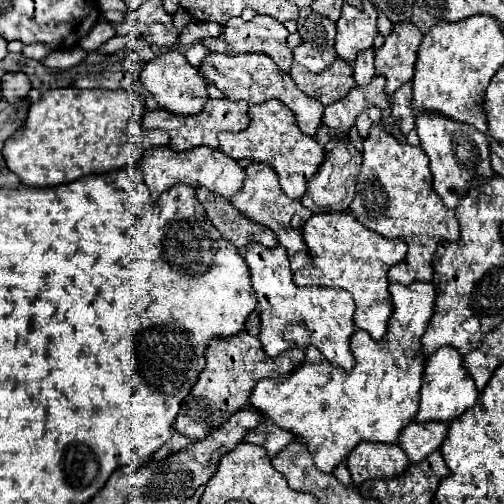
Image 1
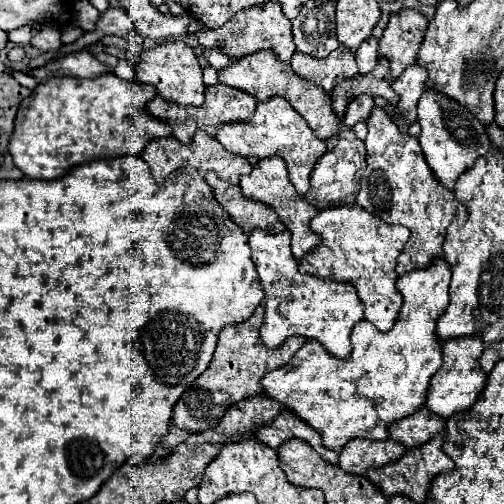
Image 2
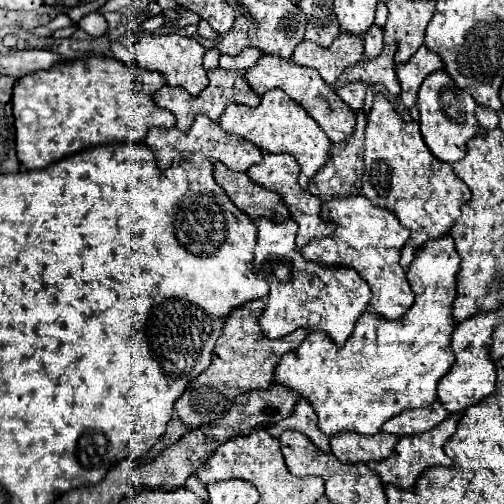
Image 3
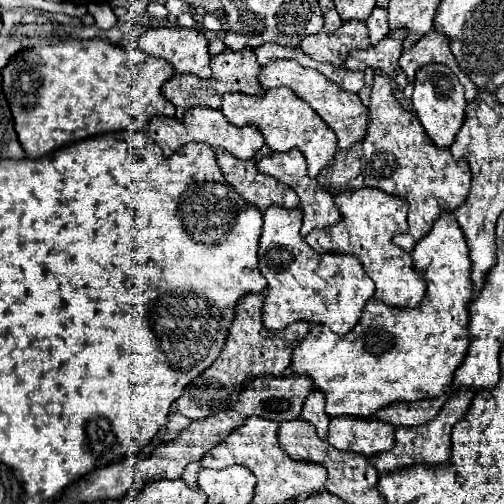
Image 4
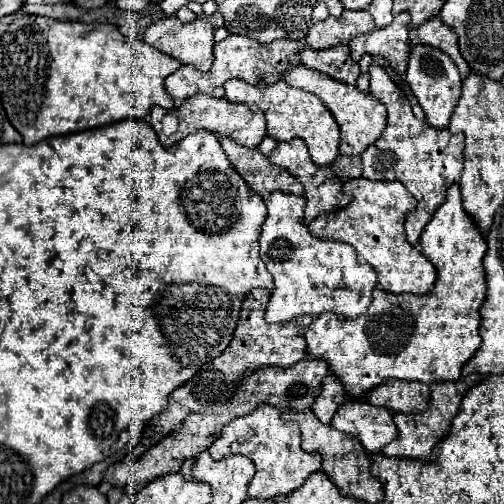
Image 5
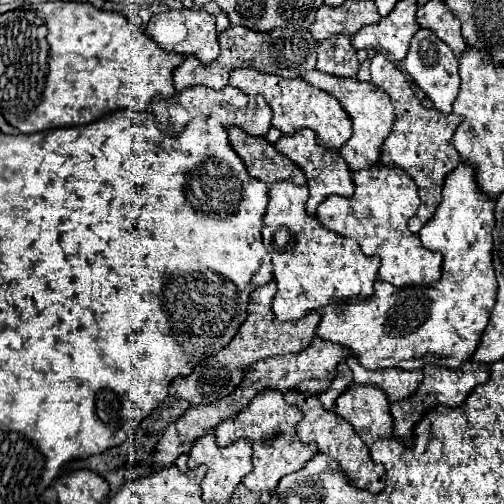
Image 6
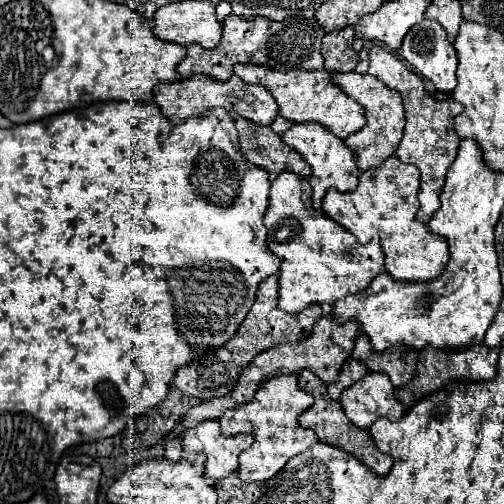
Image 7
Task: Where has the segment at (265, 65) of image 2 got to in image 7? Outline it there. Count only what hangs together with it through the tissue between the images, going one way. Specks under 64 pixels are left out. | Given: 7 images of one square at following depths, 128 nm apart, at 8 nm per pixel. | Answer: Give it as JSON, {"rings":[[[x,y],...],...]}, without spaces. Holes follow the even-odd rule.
{"rings":[[[356,72],[332,74],[332,84],[334,82],[338,84],[338,88],[342,88],[344,94],[348,94],[354,102],[358,102],[366,114],[366,126],[344,140],[344,144],[356,154],[358,170],[364,172],[368,168],[380,166],[386,158],[392,156],[392,152],[400,144],[400,138],[404,132],[404,108],[402,108],[400,94],[396,90],[384,86],[380,80],[376,80],[370,74],[364,74],[364,76],[356,74]]]}

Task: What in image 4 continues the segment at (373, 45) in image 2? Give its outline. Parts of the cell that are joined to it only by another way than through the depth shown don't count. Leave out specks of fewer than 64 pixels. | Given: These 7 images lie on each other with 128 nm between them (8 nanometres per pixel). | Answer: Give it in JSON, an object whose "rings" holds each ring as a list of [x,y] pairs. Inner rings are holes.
{"rings":[[[374,8],[374,12],[372,12],[372,16],[368,18],[366,26],[368,26],[370,44],[378,44],[378,42],[390,32],[390,28],[388,28],[388,10],[384,10],[384,8]]]}

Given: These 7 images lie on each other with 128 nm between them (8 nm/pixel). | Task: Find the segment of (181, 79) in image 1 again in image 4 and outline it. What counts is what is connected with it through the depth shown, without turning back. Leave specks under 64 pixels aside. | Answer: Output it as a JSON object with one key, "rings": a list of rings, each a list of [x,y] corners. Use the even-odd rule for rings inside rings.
{"rings":[[[150,28],[138,38],[138,48],[148,56],[170,62],[178,74],[210,78],[208,40],[194,28]]]}

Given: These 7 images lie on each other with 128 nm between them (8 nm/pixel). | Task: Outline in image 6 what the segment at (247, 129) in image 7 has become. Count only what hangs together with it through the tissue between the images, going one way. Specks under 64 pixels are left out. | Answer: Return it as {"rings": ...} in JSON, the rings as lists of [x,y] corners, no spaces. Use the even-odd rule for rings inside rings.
{"rings":[[[230,126],[228,128],[228,140],[234,152],[242,158],[248,174],[264,184],[274,182],[292,182],[298,186],[304,186],[304,172],[292,164],[286,156],[276,152],[272,144],[268,144],[264,138],[248,136],[240,128]]]}

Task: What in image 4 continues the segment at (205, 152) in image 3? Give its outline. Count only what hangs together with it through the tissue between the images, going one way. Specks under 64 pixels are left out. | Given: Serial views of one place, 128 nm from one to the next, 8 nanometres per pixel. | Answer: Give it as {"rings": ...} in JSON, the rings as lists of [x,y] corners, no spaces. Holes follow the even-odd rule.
{"rings":[[[190,108],[184,116],[184,122],[178,122],[176,118],[160,118],[154,116],[148,124],[148,136],[162,148],[164,156],[172,156],[176,150],[180,150],[186,142],[204,142],[210,148],[224,148],[228,150],[232,156],[236,156],[238,160],[252,160],[256,156],[256,152],[264,146],[264,140],[258,132],[258,128],[252,126],[244,126],[244,128],[236,128],[232,124],[226,122],[226,118],[220,114],[220,110],[212,110],[212,108]]]}

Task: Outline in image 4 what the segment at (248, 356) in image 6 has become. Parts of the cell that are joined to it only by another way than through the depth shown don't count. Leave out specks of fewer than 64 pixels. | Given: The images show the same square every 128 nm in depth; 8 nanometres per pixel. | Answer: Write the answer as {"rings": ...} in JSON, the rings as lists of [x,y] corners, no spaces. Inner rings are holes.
{"rings":[[[248,294],[240,298],[236,304],[236,316],[228,330],[226,344],[216,358],[216,362],[206,368],[198,380],[192,386],[184,388],[184,394],[176,400],[176,410],[184,414],[190,420],[200,420],[204,416],[212,416],[216,412],[228,410],[236,402],[236,394],[240,392],[240,386],[244,388],[250,376],[284,376],[290,366],[290,356],[294,348],[304,340],[310,324],[308,322],[294,322],[282,332],[266,330],[262,324],[262,294]]]}

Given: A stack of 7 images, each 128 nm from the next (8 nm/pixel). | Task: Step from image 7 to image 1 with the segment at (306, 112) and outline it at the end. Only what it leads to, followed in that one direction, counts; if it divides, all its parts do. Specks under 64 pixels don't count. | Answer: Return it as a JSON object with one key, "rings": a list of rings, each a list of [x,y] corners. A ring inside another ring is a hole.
{"rings":[[[268,100],[264,104],[248,106],[248,116],[250,116],[250,126],[246,130],[238,134],[232,132],[218,134],[220,150],[234,160],[248,158],[252,162],[268,164],[278,174],[278,182],[284,194],[300,200],[304,196],[306,182],[318,172],[324,160],[324,148],[314,138],[308,138],[306,134],[300,132],[292,112],[284,108],[280,100]]]}

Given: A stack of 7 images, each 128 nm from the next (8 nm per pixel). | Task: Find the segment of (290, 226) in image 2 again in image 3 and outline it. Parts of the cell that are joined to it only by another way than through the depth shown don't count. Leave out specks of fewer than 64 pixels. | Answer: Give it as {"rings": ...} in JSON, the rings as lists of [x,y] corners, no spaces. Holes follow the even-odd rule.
{"rings":[[[264,154],[264,158],[262,158],[260,164],[256,164],[256,166],[252,166],[252,168],[246,170],[248,178],[254,184],[260,184],[262,188],[268,188],[268,190],[276,192],[284,200],[284,206],[288,208],[290,218],[298,224],[296,246],[302,248],[310,240],[320,240],[324,236],[330,236],[334,232],[334,226],[328,224],[328,222],[324,222],[324,220],[320,220],[320,206],[322,206],[322,202],[316,196],[312,196],[312,194],[308,194],[306,190],[300,188],[300,184],[298,184],[298,172],[300,172],[300,168],[298,168],[296,160],[292,156],[288,156],[288,154]]]}

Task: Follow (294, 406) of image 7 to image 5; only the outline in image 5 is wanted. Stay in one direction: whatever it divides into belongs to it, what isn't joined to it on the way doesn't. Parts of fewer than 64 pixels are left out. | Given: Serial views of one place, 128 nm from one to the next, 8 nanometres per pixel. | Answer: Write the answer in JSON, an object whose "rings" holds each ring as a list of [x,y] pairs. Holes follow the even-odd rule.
{"rings":[[[260,404],[248,416],[236,418],[228,426],[224,426],[220,438],[208,448],[208,452],[214,460],[222,460],[230,454],[248,456],[256,466],[256,474],[252,478],[252,484],[248,486],[248,494],[260,500],[286,496],[286,492],[294,492],[296,488],[300,488],[312,472],[322,470],[320,456],[316,452],[304,452],[300,448],[298,424],[284,422],[280,410],[270,404]]]}

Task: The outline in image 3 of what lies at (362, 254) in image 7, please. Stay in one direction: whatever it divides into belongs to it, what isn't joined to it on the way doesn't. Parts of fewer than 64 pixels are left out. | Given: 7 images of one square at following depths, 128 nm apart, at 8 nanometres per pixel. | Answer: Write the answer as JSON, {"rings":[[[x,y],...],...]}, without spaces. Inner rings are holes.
{"rings":[[[260,218],[256,226],[258,240],[254,250],[254,266],[270,284],[268,302],[258,320],[264,336],[276,340],[298,328],[314,328],[326,332],[338,346],[344,346],[360,314],[368,310],[368,300],[372,296],[370,286],[352,268],[322,268],[304,260],[294,244],[298,232],[294,220],[276,224]]]}

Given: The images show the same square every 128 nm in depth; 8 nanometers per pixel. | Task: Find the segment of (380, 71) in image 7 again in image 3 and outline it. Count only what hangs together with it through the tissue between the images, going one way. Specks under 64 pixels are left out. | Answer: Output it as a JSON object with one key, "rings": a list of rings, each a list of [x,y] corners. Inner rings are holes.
{"rings":[[[374,94],[374,106],[372,106],[370,116],[368,116],[364,164],[366,164],[366,172],[362,176],[362,196],[366,196],[372,204],[390,210],[400,220],[400,224],[404,224],[412,232],[410,240],[404,244],[404,248],[400,252],[400,266],[402,268],[410,266],[410,262],[414,260],[414,254],[428,240],[436,240],[436,238],[446,236],[450,232],[456,218],[460,216],[461,206],[468,202],[472,196],[470,188],[452,172],[452,166],[436,160],[430,154],[428,146],[422,140],[418,124],[416,122],[404,122],[382,94]]]}

